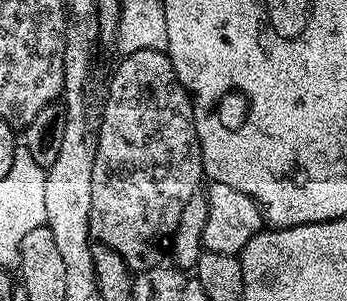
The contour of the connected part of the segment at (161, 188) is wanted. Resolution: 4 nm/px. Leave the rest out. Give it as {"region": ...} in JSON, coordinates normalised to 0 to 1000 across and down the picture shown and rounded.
{"region":[[[415,163],[363,176],[346,199],[303,309],[291,419],[274,429],[256,784],[277,811],[320,821],[378,900],[403,900],[467,864],[464,811],[496,791],[539,661],[582,625],[579,492],[562,435],[556,339],[516,276],[484,173]]]}

